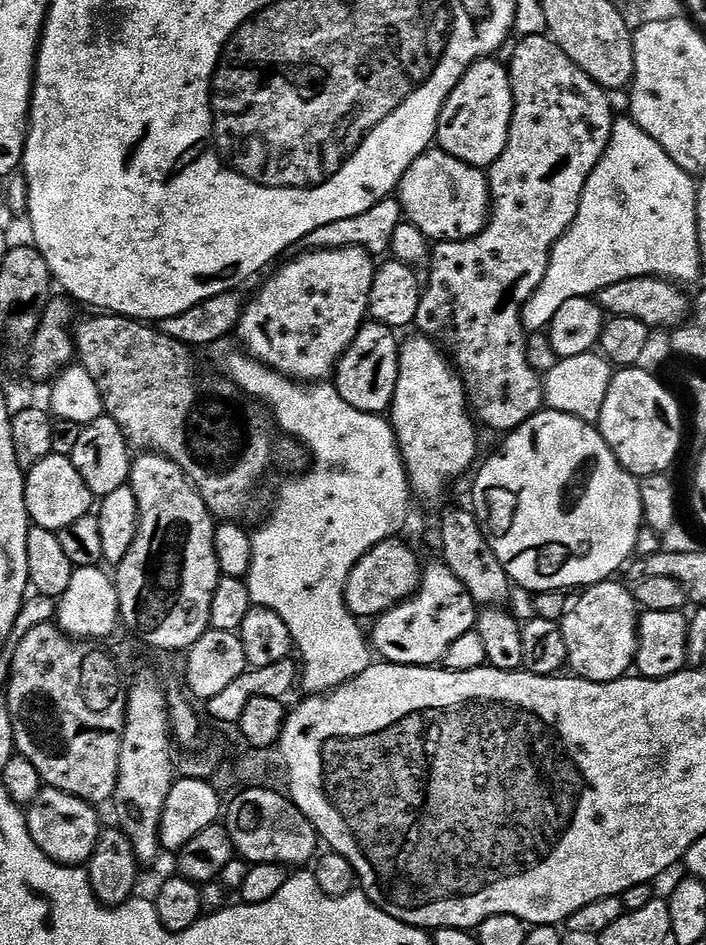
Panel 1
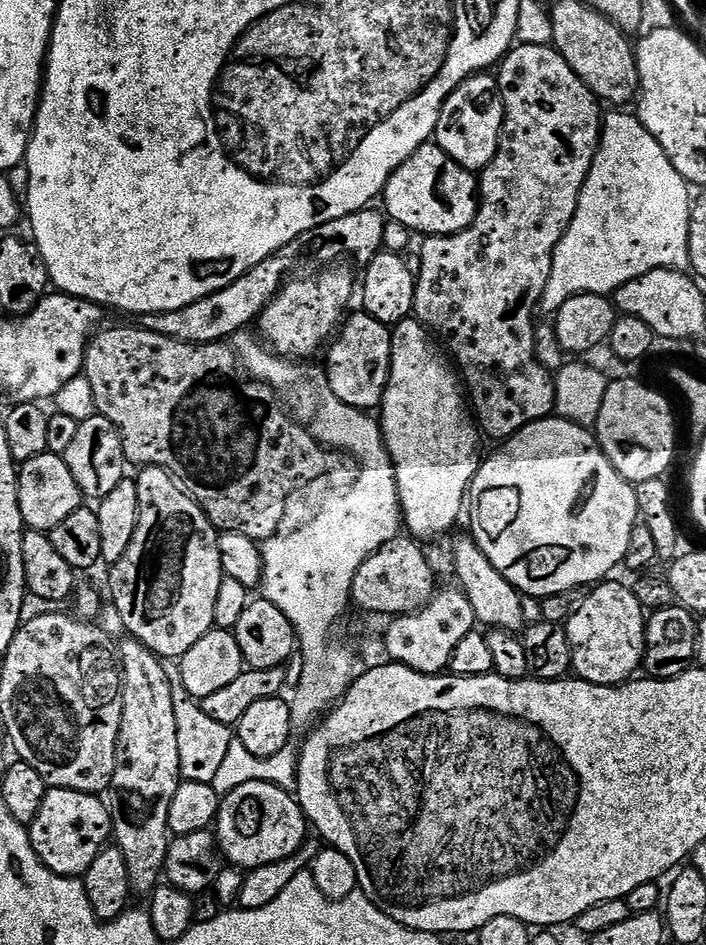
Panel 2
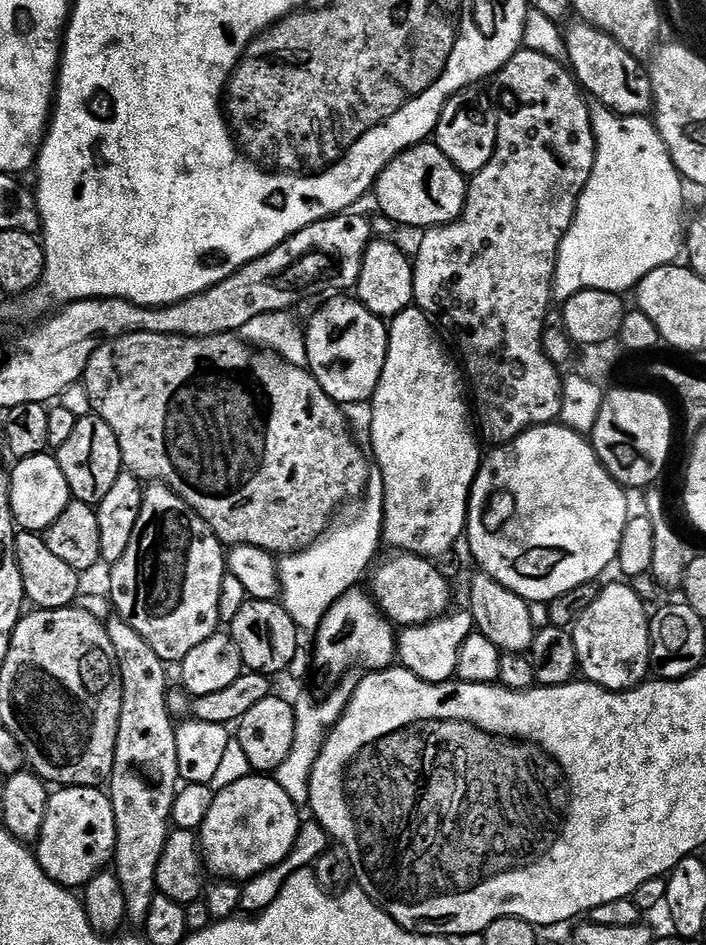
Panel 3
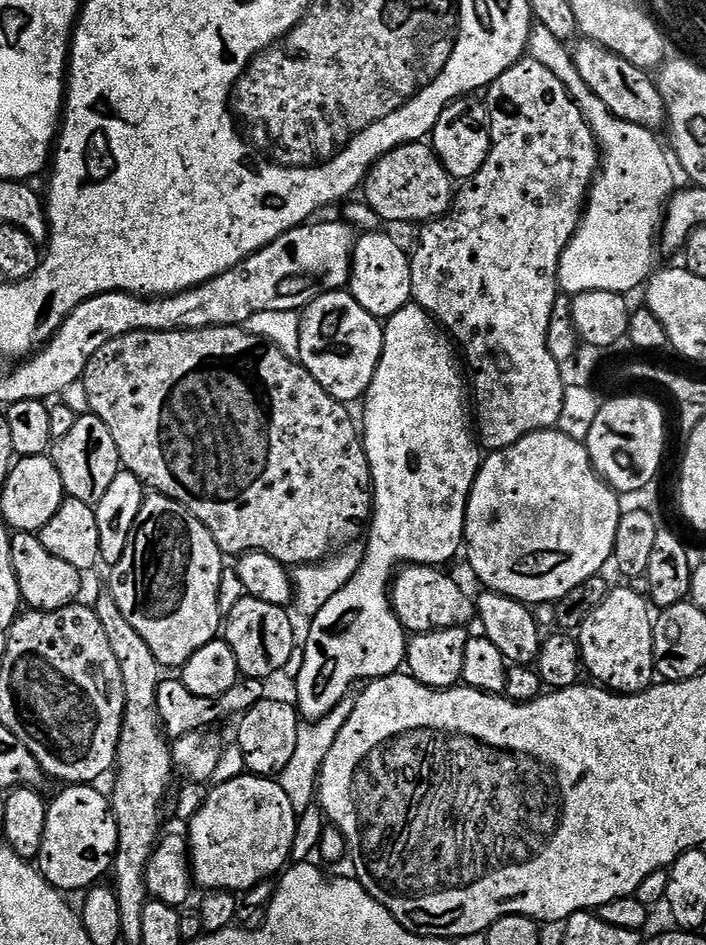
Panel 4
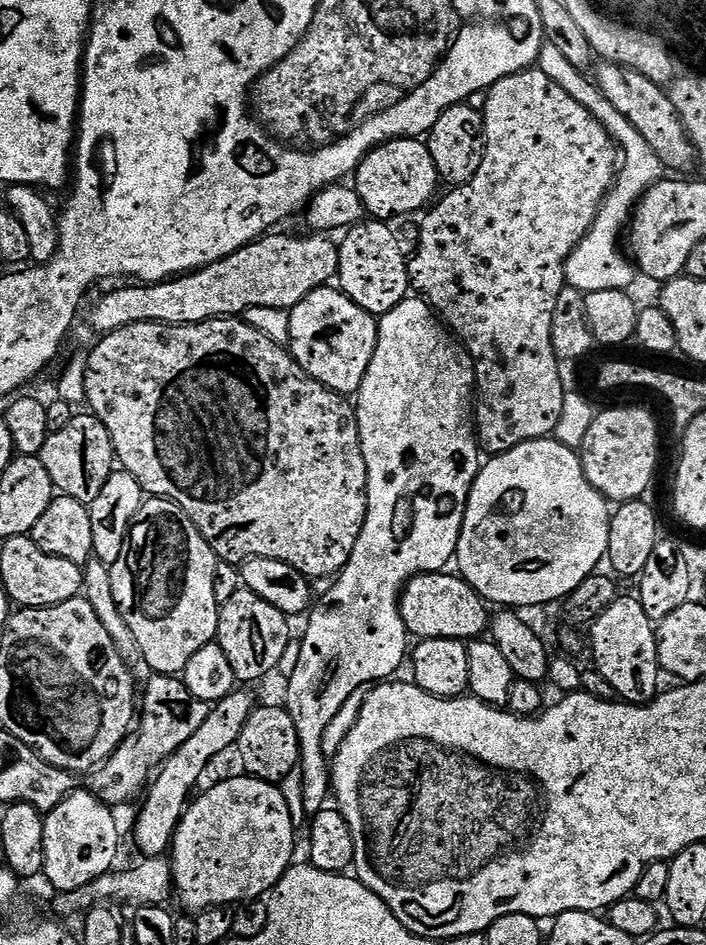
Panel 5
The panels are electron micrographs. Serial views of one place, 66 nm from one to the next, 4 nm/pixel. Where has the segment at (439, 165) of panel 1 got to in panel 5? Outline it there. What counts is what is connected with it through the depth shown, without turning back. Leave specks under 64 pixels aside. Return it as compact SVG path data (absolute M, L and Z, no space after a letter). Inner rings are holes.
M420 138L388 140L385 144L380 144L373 152L366 154L366 158L362 158L354 173L354 187L358 198L364 204L365 213L381 222L392 222L395 216L408 216L411 212L423 213L433 203L437 195L436 184L440 183L441 179L434 166L434 158L430 158L428 145Z

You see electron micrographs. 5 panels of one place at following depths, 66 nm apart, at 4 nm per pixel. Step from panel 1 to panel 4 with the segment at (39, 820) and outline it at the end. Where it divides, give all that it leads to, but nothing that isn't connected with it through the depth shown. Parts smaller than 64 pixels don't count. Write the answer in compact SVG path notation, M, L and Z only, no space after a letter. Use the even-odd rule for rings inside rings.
M88 784L67 785L53 801L49 801L46 828L36 864L57 891L66 894L72 890L85 891L111 871L112 859L117 852L117 820L109 797L98 789Z

